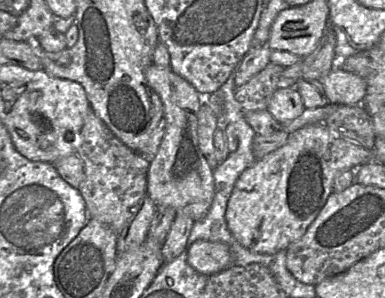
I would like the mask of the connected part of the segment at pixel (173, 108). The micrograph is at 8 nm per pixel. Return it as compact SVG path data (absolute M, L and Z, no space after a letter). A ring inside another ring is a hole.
M153 63L146 68L145 78L162 101L166 121L163 139L149 162L147 195L156 205L183 211L194 221L199 220L208 212L215 193L214 169L208 164L198 144L198 112L203 96L171 68Z

